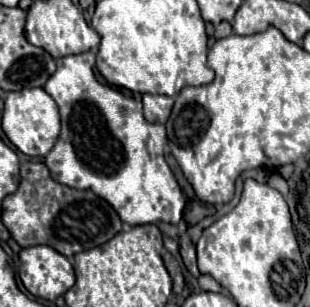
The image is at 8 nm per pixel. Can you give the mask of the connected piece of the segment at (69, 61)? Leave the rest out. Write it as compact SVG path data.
M85 52L77 56L65 56L57 60L55 74L47 80L45 92L57 102L61 112L61 134L53 150L45 156L45 164L51 170L51 178L75 188L75 190L93 190L97 196L105 198L125 224L155 224L155 222L173 222L177 224L183 216L185 200L181 188L165 162L165 126L151 124L143 118L141 106L125 96L115 86L103 84L95 78L95 52Z

